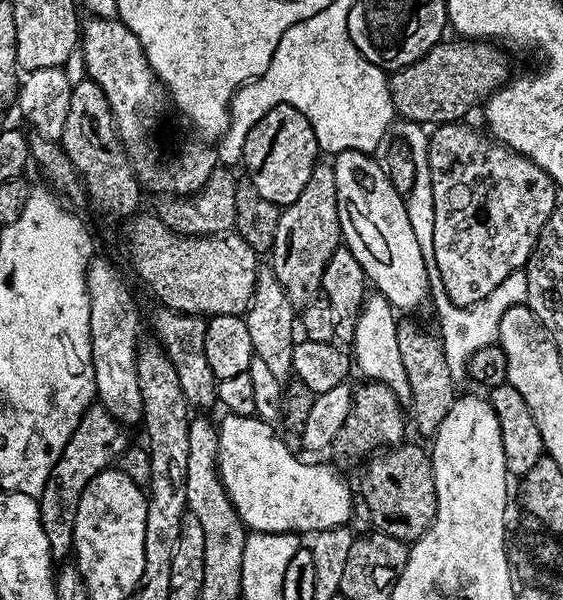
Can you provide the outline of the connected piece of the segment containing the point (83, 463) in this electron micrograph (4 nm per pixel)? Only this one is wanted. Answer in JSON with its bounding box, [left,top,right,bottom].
[37,403,129,558]

